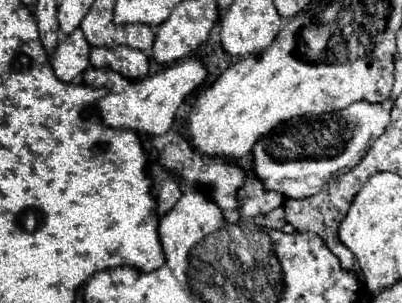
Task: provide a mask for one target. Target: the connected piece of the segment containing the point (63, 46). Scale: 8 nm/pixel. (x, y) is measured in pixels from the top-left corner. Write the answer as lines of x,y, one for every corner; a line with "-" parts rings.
80,29
64,37
64,41
52,53
52,67
60,81
70,83
80,77
80,73
90,63
90,45
86,43

